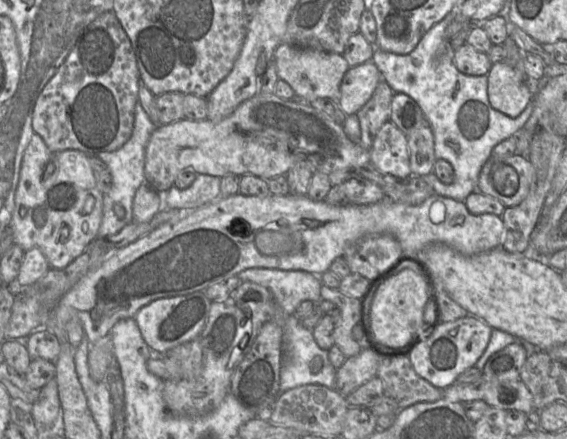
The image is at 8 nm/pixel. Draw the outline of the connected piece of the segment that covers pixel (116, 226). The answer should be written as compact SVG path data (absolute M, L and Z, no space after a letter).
M137 102L135 105L134 127L130 139L118 150L96 154L97 158L108 166L112 177L111 189L103 197L102 221L97 238L114 235L133 222L134 197L139 187L146 183L144 172L146 146L156 127L157 125L151 121L140 103Z

